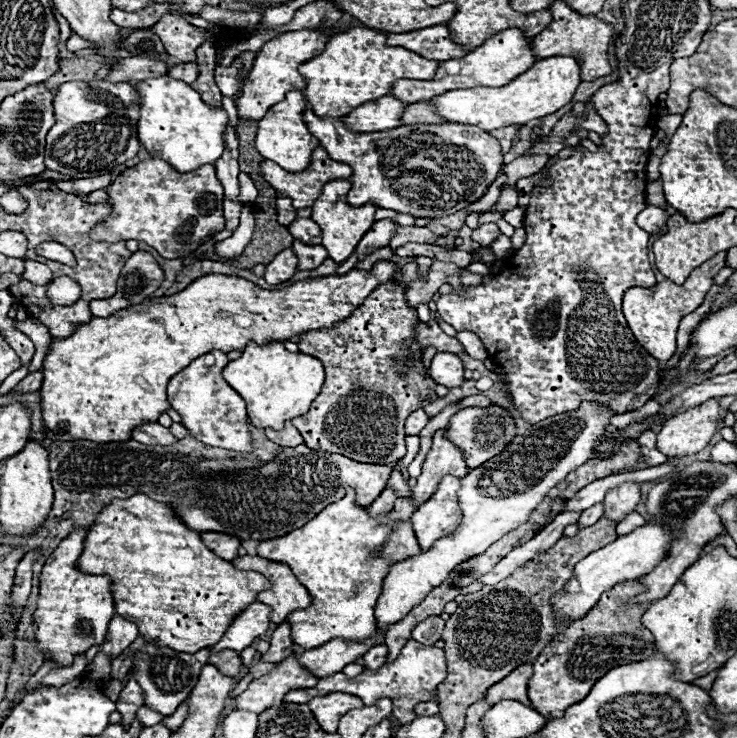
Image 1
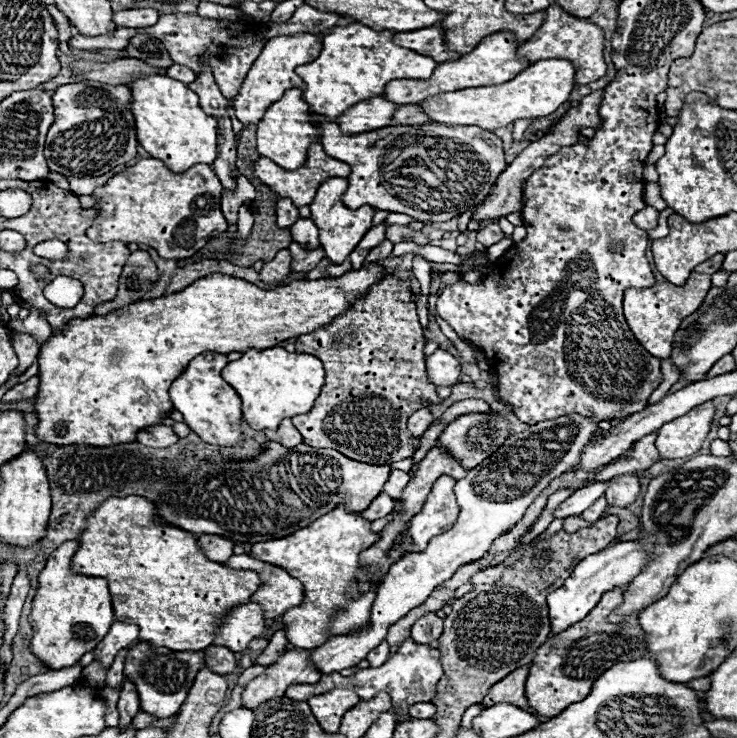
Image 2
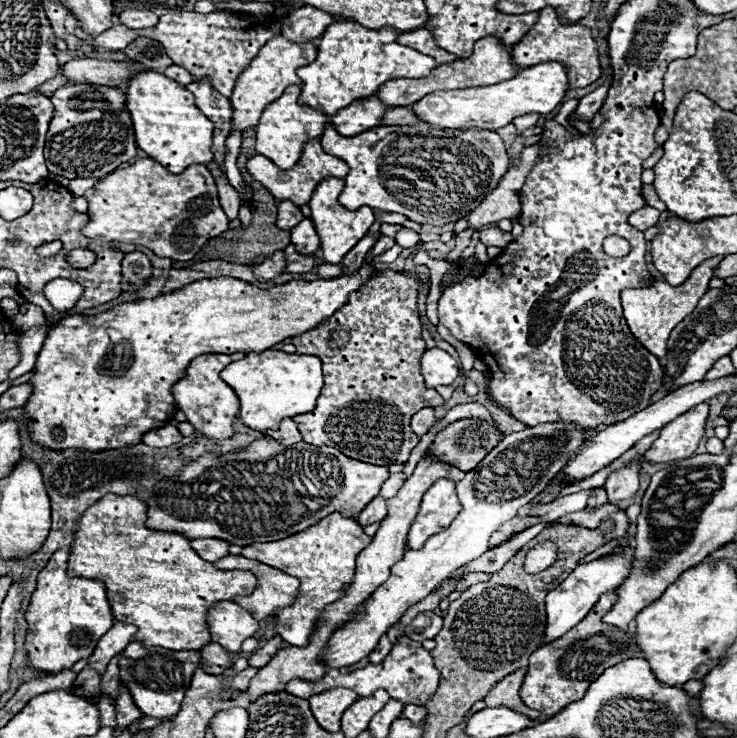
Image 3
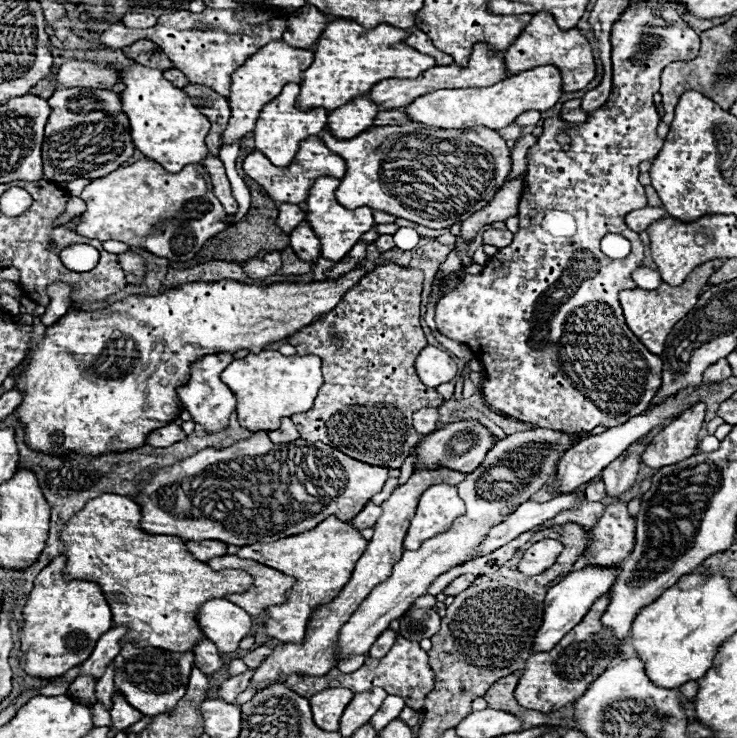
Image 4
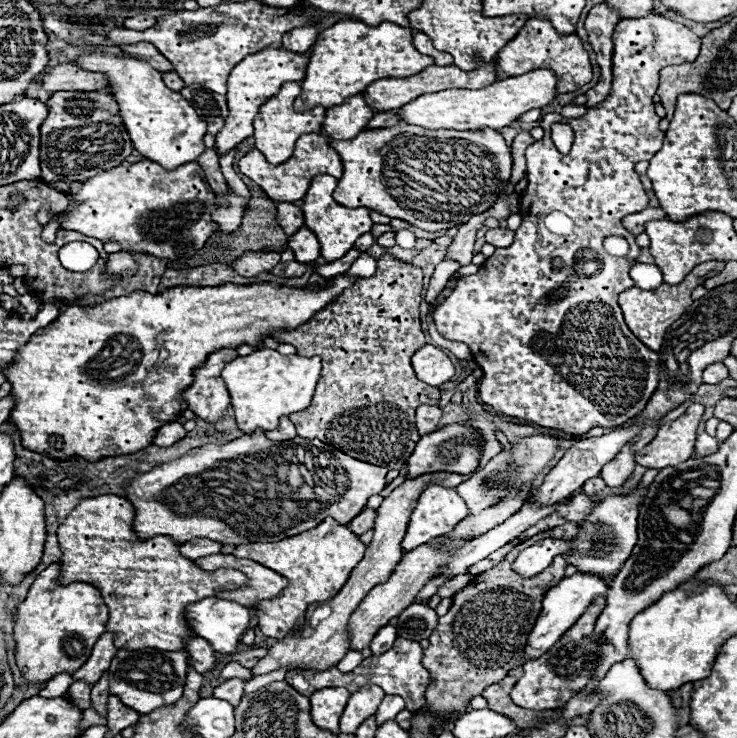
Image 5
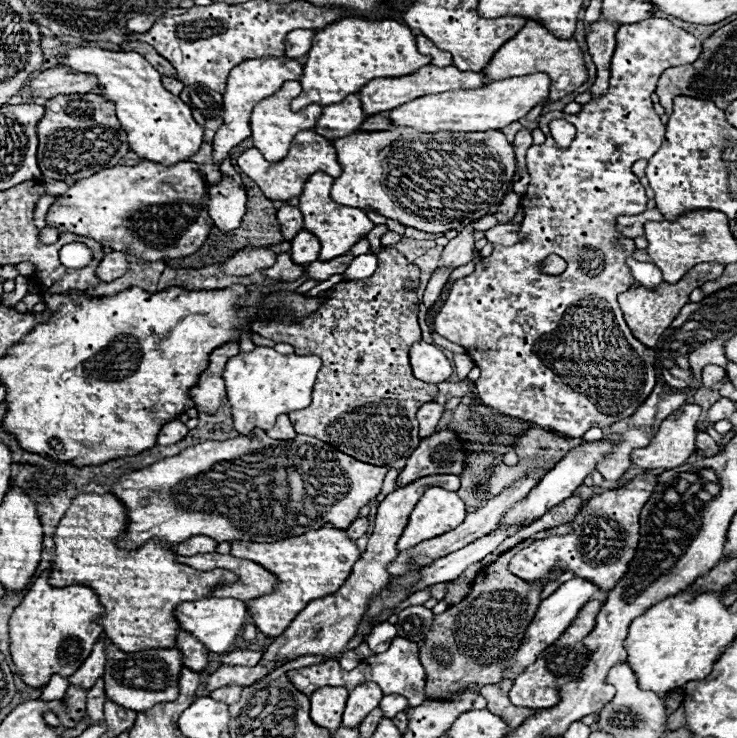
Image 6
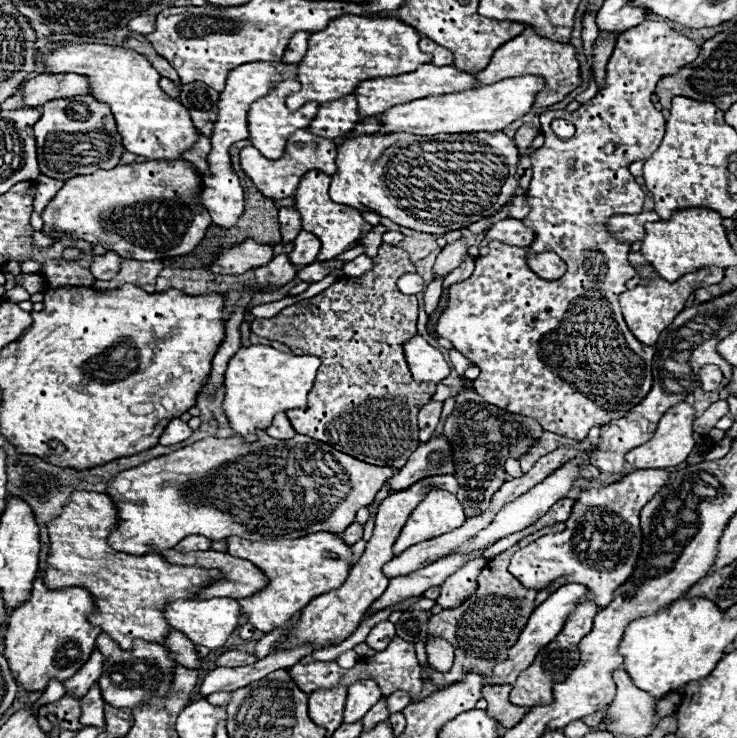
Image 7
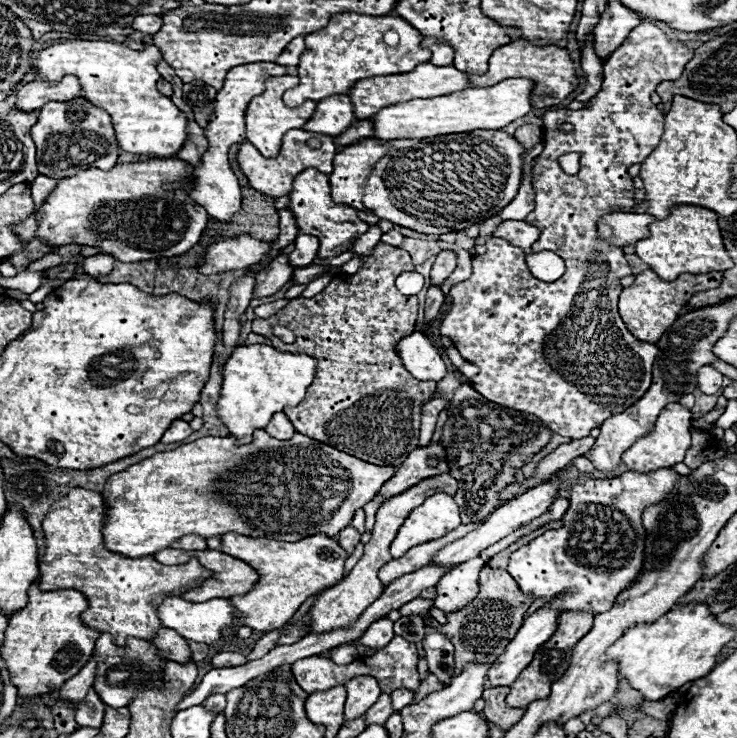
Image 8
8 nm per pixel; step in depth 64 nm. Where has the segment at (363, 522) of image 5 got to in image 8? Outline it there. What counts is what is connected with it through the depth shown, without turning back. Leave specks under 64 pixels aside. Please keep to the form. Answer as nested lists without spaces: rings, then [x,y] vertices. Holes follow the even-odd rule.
[[[344,528],[338,536],[336,536],[336,540],[340,542],[340,546],[346,550],[346,552],[350,552],[352,554],[352,550],[354,550],[354,546],[360,542],[360,532],[356,532],[356,528]]]

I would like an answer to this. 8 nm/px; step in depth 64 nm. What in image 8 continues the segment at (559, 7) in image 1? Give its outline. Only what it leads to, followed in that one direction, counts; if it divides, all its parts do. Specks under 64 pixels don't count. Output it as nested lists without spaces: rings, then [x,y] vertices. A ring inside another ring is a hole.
[[[518,38],[512,44],[500,46],[498,50],[494,50],[494,54],[490,56],[490,68],[486,74],[472,74],[470,82],[472,86],[494,86],[500,80],[506,78],[514,78],[514,76],[522,76],[522,78],[530,78],[534,82],[534,90],[532,90],[532,108],[548,108],[554,104],[560,104],[570,92],[576,90],[578,86],[578,78],[574,74],[574,62],[570,60],[570,54],[566,48],[558,48],[558,46],[534,46],[532,42]]]

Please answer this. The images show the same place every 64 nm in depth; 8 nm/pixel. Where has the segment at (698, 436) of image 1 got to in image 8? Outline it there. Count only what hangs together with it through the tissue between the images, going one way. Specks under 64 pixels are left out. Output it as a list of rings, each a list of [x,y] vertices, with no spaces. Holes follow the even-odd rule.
[[[674,402],[674,404],[668,404],[664,408],[664,412],[658,416],[658,420],[654,424],[654,432],[640,438],[632,448],[628,448],[624,452],[622,462],[628,466],[628,470],[636,470],[636,472],[652,472],[658,468],[672,468],[674,464],[684,460],[690,444],[692,444],[692,414],[688,408]]]

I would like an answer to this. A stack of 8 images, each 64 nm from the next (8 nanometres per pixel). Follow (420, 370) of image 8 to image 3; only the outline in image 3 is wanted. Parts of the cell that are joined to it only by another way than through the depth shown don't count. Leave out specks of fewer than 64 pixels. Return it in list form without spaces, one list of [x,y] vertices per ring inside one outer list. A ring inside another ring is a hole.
[[[432,348],[426,350],[422,356],[422,374],[428,388],[450,386],[458,378],[460,368],[458,362],[446,350]]]

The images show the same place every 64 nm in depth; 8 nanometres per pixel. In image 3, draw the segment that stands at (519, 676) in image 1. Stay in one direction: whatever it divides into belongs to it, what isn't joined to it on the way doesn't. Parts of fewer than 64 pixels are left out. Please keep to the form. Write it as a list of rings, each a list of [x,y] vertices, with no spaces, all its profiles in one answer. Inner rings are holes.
[[[516,670],[510,676],[506,676],[504,680],[500,680],[484,698],[486,706],[508,706],[508,708],[516,708],[516,712],[528,714],[528,718],[538,718],[540,714],[528,706],[524,706],[524,702],[520,700],[520,684],[524,682],[526,670]]]

